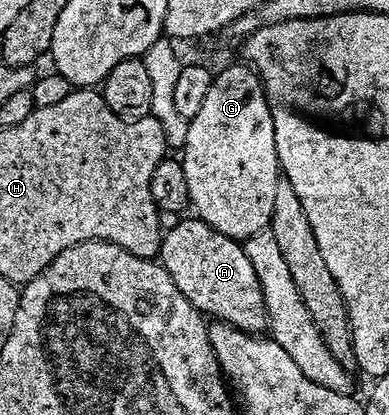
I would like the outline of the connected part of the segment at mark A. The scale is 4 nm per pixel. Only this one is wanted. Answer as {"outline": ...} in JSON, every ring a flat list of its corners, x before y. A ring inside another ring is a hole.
{"outline":[[186,219,175,220,178,222,167,233,165,230,160,241,160,263,168,271,168,275,172,275,172,283,176,283,176,287,192,303,192,307,196,307,198,312,207,318,231,325,245,333,261,334,265,324,265,309,258,280,252,271,252,265,248,263,248,255,244,255,241,244,230,237,220,235,220,231,216,231,208,223,197,219,182,220]]}

